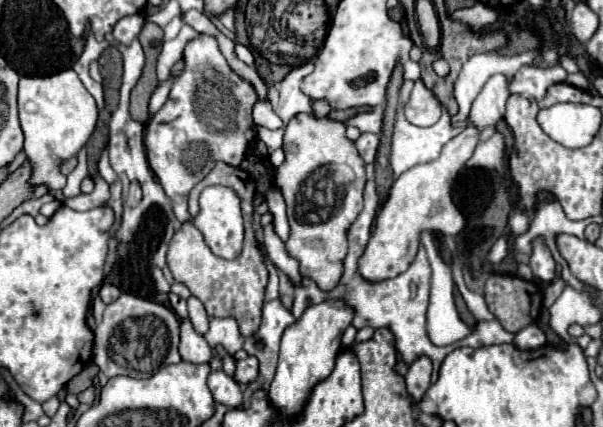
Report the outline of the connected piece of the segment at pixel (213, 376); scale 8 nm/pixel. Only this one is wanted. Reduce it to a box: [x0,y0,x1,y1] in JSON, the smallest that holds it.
[209,358,243,408]

